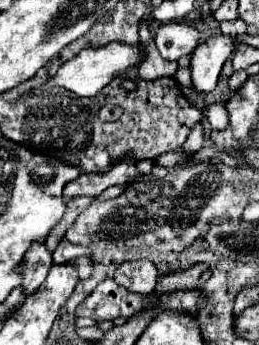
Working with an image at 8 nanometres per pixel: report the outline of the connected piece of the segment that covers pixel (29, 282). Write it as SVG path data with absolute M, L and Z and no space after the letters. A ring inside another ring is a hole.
M34 243L28 253L28 261L20 265L20 273L24 275L22 287L26 295L34 293L44 283L50 267L52 267L52 253L42 243ZM36 253L46 253L46 263L36 263Z

